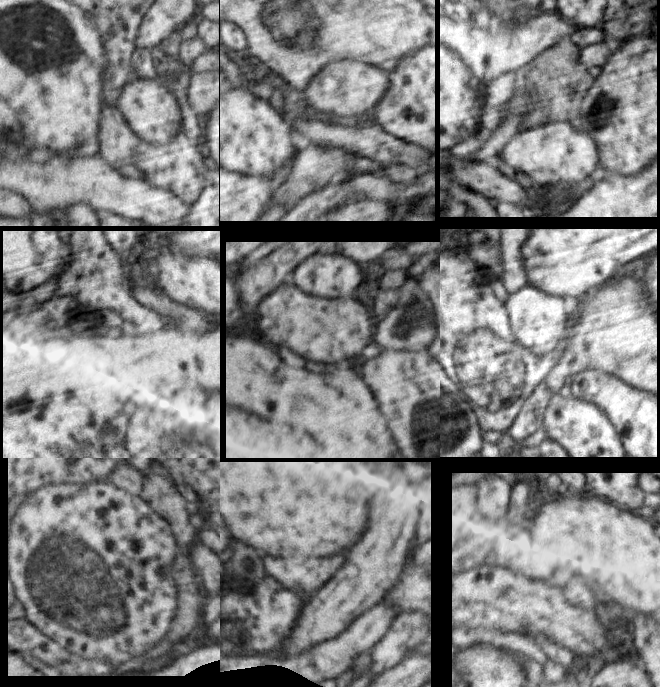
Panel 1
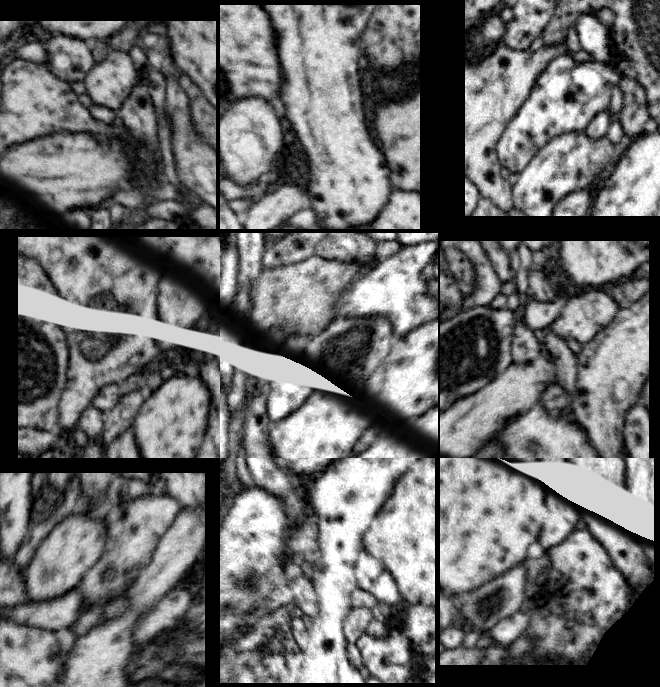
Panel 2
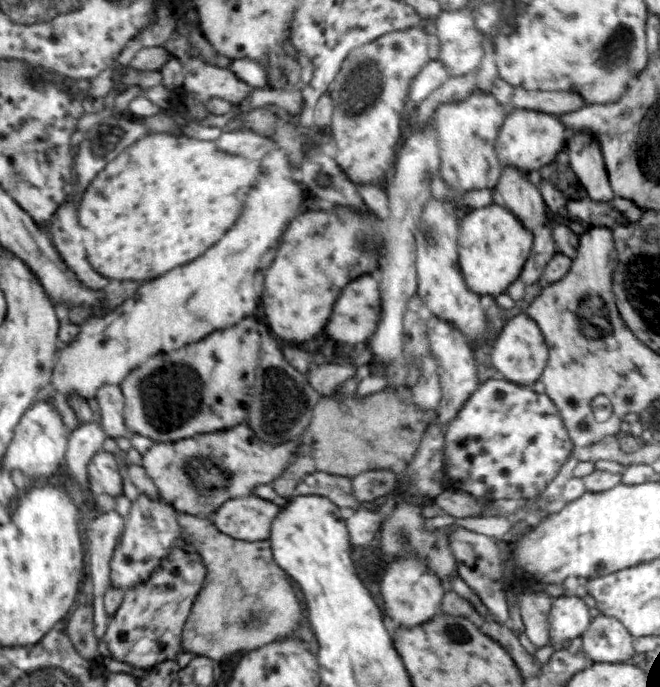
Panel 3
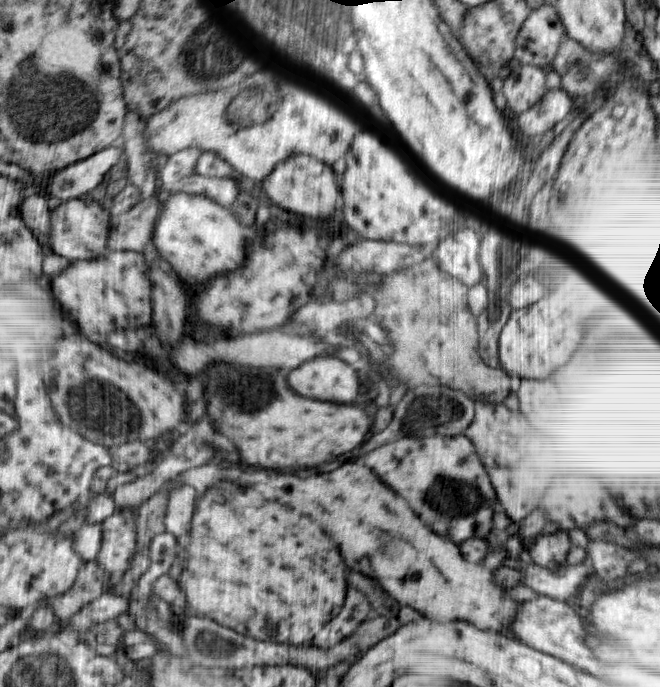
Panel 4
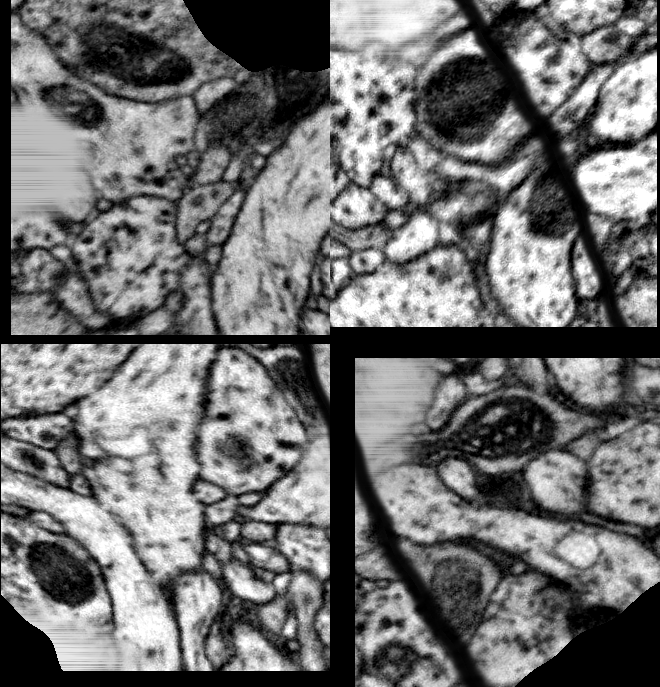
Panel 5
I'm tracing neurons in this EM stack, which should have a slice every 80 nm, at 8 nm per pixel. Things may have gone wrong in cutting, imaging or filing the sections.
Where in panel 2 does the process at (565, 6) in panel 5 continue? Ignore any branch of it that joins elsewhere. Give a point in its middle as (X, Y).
(65, 556)

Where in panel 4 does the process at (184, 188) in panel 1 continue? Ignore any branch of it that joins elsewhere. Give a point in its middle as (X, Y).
(114, 290)

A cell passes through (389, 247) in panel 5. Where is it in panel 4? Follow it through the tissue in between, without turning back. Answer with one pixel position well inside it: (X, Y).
(182, 509)

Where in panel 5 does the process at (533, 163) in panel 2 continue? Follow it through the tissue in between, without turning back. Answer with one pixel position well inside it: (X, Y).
(308, 550)

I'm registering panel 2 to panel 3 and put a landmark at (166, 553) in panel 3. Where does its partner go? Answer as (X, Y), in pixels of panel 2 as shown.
(529, 173)

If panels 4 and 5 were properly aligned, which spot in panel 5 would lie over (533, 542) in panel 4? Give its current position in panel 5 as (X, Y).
(256, 541)

